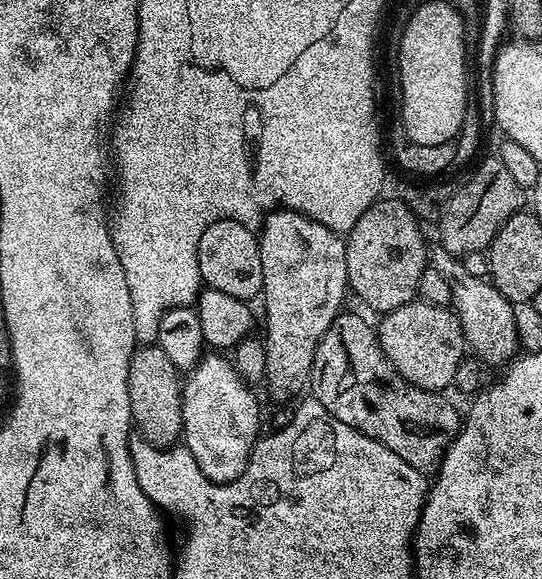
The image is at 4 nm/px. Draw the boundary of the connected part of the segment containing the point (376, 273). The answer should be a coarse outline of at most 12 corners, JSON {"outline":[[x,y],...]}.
{"outline":[[374,202],[345,236],[350,293],[379,316],[416,301],[420,223]]}

